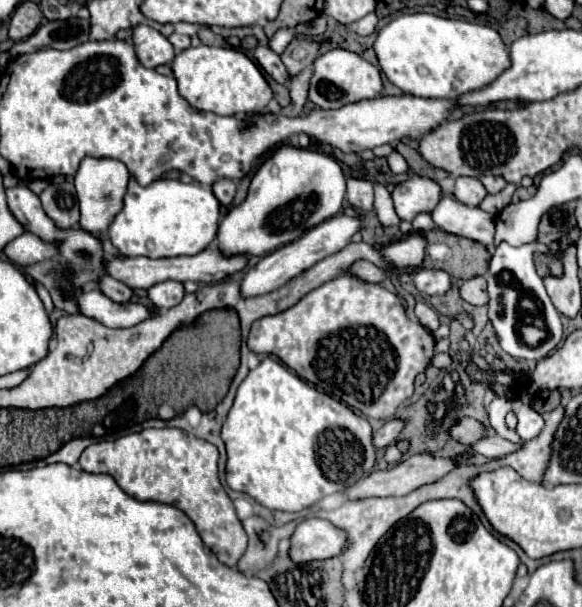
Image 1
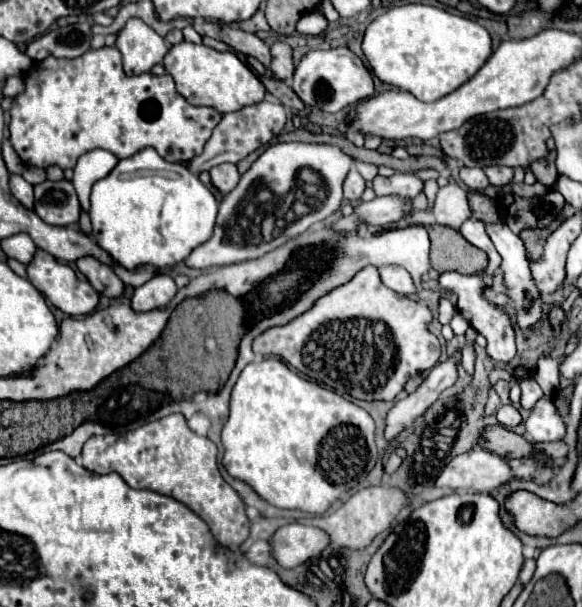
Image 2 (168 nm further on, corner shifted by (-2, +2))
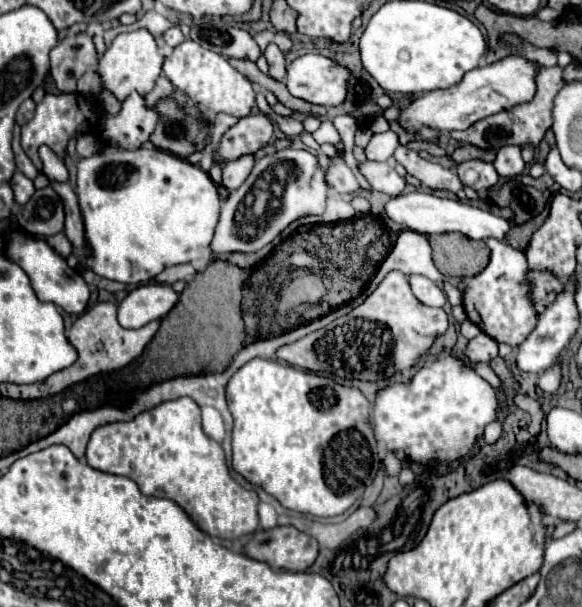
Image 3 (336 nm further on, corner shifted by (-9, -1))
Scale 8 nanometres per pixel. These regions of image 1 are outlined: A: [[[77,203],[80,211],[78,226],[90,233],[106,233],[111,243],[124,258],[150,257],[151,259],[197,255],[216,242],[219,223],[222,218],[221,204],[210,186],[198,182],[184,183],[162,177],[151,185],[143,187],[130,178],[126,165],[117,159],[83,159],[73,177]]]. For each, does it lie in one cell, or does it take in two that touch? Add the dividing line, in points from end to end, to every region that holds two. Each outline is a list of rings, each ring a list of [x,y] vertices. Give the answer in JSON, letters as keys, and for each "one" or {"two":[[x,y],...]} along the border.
{"A":{"two":[[131,179],[128,182],[122,201],[123,204],[108,226],[107,233]]}}

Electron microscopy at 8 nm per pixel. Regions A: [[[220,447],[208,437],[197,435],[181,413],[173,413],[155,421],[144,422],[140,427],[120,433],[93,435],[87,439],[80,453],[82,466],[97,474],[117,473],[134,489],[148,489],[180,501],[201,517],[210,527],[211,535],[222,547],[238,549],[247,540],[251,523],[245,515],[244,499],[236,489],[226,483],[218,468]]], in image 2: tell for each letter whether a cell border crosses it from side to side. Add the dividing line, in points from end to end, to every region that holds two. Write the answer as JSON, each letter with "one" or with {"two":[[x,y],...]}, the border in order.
{"A":"one"}

